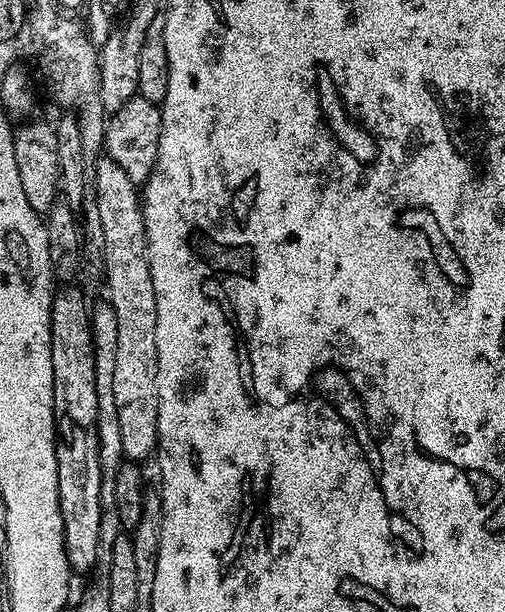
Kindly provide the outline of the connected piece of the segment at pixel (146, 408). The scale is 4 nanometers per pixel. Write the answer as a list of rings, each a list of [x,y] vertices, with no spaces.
[[[109,158],[99,159],[96,166],[96,182],[92,185],[92,196],[94,192],[94,208],[98,211],[98,224],[102,227],[102,264],[106,267],[106,296],[105,299],[112,306],[112,310],[116,314],[116,374],[112,374],[112,399],[116,401],[116,418],[120,422],[120,442],[122,443],[122,454],[127,461],[130,462],[143,462],[155,455],[158,446],[158,395],[156,394],[156,362],[158,361],[158,355],[156,354],[156,290],[152,290],[152,274],[150,273],[150,267],[148,266],[148,254],[146,253],[146,227],[144,226],[144,218],[142,217],[142,201],[140,199],[139,185],[132,182],[132,178],[128,178],[128,174],[124,174],[124,170],[120,170],[120,166],[116,166],[116,162]]]

